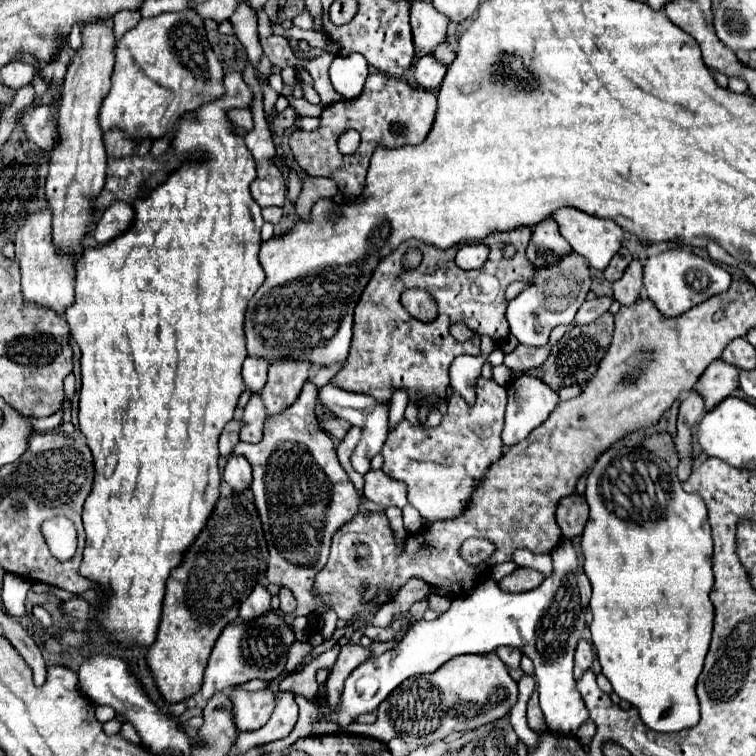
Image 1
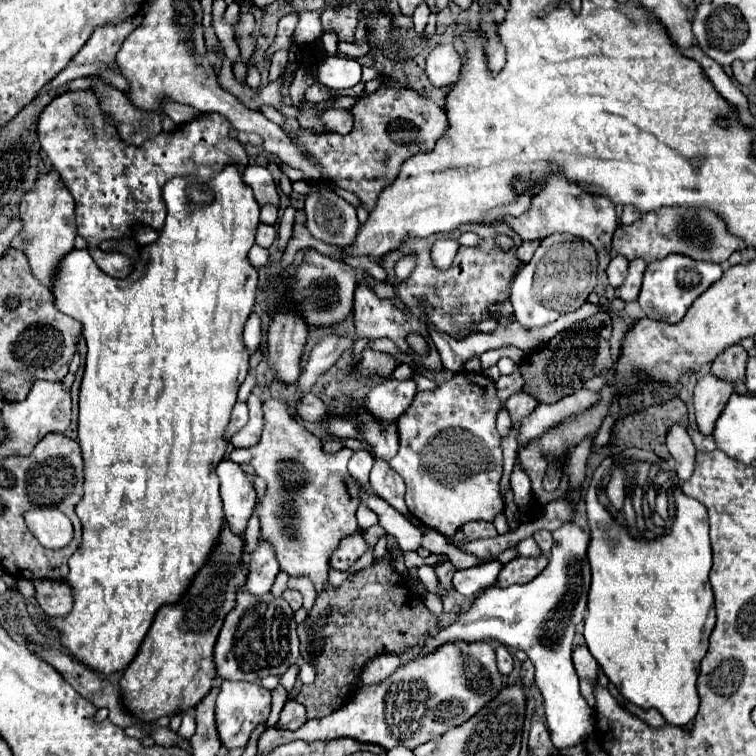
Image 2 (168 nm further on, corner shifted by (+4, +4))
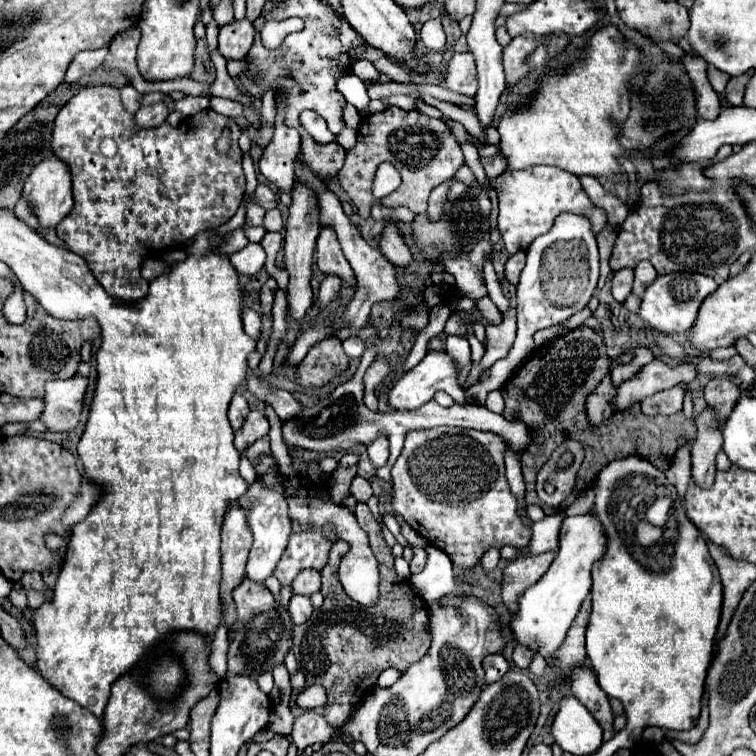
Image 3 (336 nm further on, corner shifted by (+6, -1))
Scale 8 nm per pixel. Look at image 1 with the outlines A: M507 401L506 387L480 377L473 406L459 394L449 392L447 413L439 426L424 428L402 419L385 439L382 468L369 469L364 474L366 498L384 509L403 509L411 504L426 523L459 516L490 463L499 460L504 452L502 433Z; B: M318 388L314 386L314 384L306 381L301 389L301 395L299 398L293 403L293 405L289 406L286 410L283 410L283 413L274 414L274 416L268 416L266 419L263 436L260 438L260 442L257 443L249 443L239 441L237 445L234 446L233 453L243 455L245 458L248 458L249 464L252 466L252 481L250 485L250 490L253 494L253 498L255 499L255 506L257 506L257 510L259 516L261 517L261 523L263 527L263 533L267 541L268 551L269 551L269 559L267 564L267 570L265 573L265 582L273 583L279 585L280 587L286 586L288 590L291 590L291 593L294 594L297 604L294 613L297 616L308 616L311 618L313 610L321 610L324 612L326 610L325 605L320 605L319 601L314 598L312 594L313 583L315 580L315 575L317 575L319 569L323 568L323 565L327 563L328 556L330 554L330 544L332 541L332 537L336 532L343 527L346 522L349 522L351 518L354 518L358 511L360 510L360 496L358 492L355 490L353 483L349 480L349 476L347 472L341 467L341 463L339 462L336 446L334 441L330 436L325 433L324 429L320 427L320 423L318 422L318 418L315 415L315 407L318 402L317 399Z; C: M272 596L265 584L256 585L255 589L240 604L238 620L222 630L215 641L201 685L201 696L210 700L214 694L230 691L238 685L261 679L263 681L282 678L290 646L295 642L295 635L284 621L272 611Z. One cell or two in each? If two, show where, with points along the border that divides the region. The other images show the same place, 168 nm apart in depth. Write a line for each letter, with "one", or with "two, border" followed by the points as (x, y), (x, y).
A: two, border (380, 470), (389, 477), (400, 481), (405, 486), (408, 503)
B: one
C: two, border (271, 611), (269, 610), (251, 621), (236, 623)

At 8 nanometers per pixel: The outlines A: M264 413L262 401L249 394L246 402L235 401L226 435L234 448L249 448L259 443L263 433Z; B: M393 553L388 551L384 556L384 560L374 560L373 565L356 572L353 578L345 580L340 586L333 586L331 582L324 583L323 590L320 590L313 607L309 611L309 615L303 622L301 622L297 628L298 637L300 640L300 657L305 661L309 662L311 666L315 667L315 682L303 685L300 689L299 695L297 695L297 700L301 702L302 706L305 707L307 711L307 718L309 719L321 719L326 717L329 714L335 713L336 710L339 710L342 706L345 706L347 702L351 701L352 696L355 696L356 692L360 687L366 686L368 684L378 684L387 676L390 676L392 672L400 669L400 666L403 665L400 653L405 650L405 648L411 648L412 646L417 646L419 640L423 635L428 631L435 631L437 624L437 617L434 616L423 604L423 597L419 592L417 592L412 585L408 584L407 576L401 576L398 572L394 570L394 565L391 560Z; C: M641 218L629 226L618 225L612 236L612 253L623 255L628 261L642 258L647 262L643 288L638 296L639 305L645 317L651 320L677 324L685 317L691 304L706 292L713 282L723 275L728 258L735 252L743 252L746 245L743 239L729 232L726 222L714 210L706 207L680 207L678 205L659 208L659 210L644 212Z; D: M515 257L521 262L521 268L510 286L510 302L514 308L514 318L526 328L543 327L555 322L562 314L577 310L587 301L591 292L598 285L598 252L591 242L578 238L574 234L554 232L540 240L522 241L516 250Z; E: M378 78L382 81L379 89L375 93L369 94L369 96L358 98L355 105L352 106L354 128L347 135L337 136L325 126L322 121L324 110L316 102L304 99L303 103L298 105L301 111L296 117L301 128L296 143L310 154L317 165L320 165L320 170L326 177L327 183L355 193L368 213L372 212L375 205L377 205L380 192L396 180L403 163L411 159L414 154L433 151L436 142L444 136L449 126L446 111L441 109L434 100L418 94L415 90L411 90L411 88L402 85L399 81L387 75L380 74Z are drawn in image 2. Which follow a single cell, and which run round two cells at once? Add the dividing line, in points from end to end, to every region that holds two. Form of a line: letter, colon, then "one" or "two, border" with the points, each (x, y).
A: two, border (246, 402), (247, 420), (230, 439)
B: two, border (399, 655), (396, 653), (386, 653), (371, 659), (360, 674), (357, 684), (359, 687)
C: two, border (648, 265), (653, 260), (661, 259), (669, 253), (680, 253), (695, 260), (722, 265)
D: two, border (540, 240), (530, 259), (522, 264)
E: two, border (301, 129), (318, 134), (329, 131)

